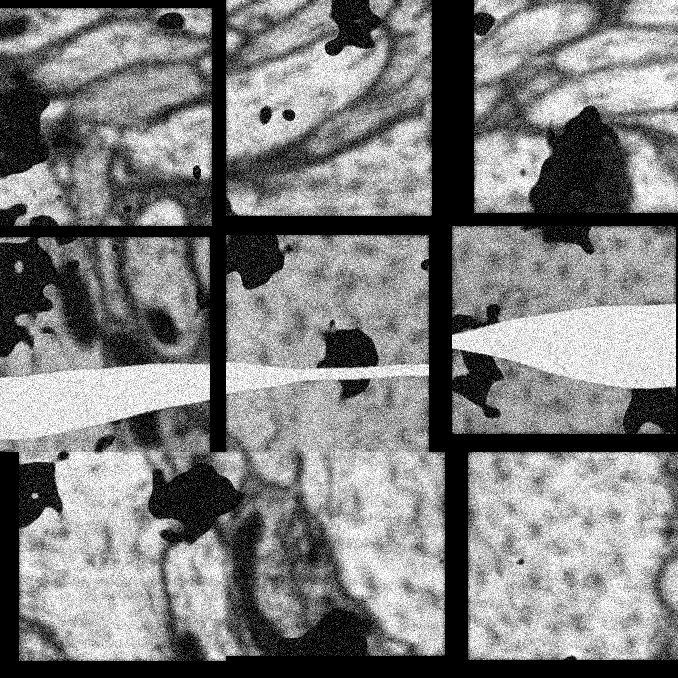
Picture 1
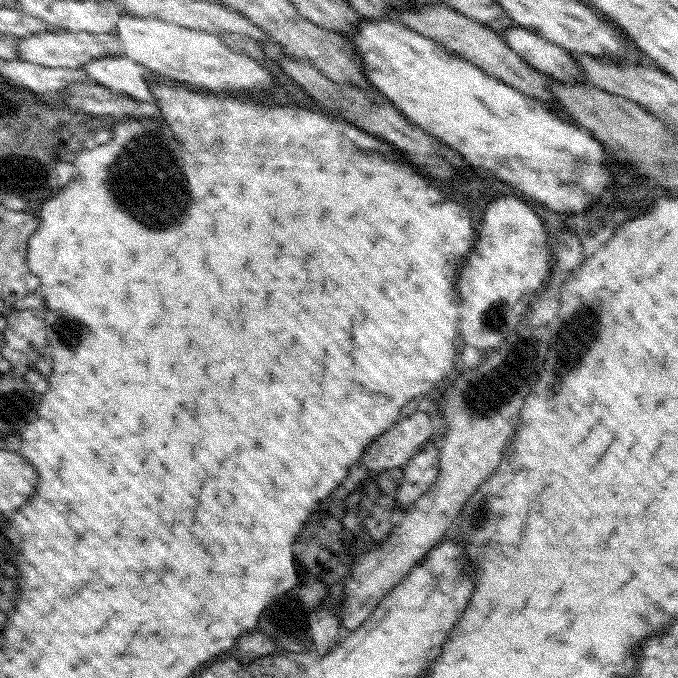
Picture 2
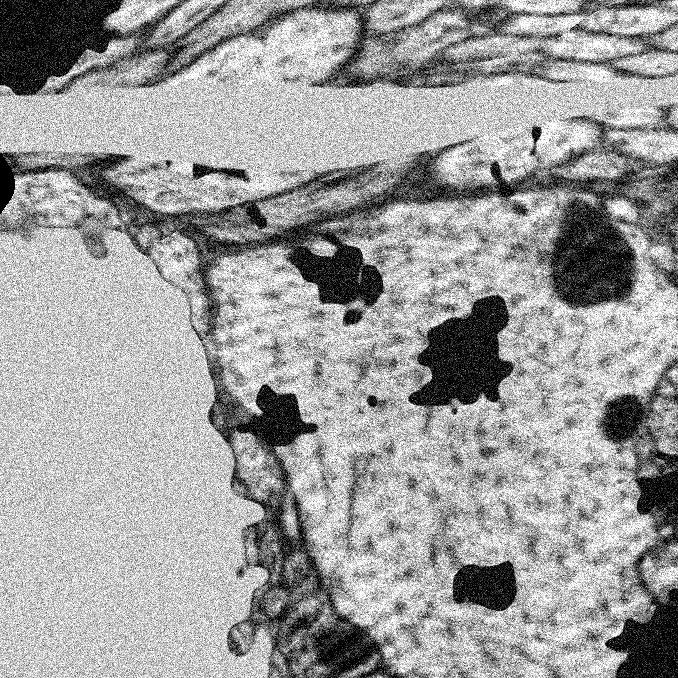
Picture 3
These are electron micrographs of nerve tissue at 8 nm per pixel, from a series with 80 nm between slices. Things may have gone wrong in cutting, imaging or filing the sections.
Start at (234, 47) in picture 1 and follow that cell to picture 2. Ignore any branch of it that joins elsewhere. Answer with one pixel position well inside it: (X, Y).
(548, 58)

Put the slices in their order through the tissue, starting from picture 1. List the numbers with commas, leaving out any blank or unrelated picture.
1, 2, 3

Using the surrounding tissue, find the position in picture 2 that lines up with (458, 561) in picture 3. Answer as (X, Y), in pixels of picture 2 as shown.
(202, 518)

